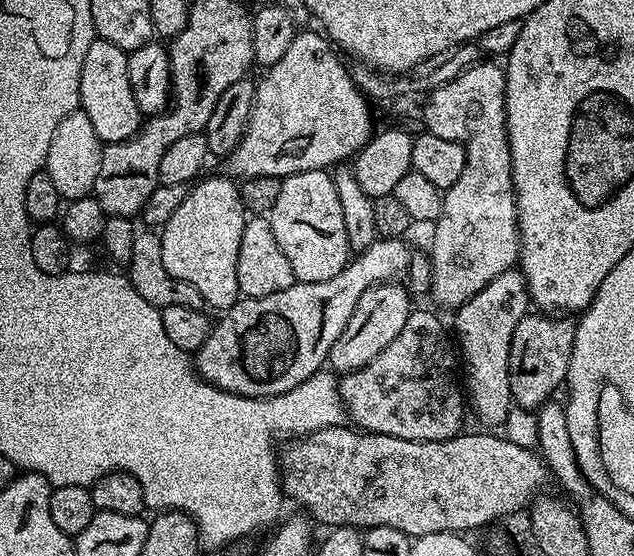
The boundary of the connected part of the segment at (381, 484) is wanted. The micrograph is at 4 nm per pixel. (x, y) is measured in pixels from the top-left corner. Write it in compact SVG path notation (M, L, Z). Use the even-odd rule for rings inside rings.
M348 424L332 425L326 429L320 429L314 433L309 433L305 437L299 437L288 442L289 446L279 453L279 472L283 493L286 498L294 497L302 505L304 512L308 514L314 522L322 521L328 527L356 527L364 531L371 527L395 527L403 531L411 539L422 537L423 535L435 535L436 533L456 533L464 534L464 529L477 529L480 525L485 525L488 521L497 521L500 517L505 517L508 513L517 513L526 508L542 492L545 480L550 480L551 474L546 468L545 462L532 449L515 447L503 435L498 435L493 431L477 431L481 433L468 433L462 431L455 437L450 437L447 441L412 441L411 439L399 439L395 435L383 435L382 433L366 433L350 427Z

